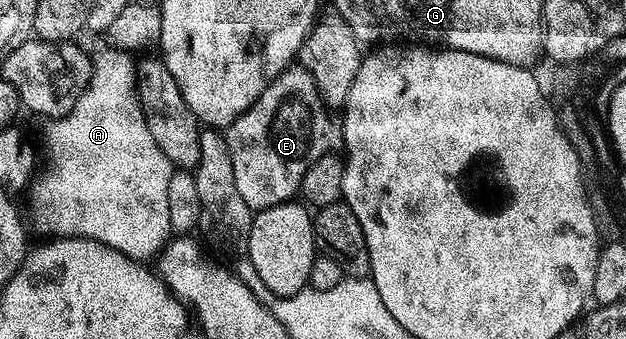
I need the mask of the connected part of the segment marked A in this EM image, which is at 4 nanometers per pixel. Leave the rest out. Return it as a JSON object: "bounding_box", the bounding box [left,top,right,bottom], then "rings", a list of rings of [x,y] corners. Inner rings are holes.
{"bounding_box":[30,66,175,260],"rings":[[[93,66],[90,67],[90,82],[86,85],[85,92],[78,98],[78,102],[71,108],[71,111],[62,118],[56,118],[45,123],[46,126],[46,158],[50,161],[50,179],[35,192],[30,198],[30,214],[34,217],[34,226],[40,233],[46,234],[42,236],[57,236],[59,238],[91,238],[97,242],[102,242],[106,246],[112,247],[113,250],[118,250],[122,254],[126,254],[135,260],[154,260],[161,254],[162,249],[165,248],[167,242],[171,241],[172,231],[170,228],[170,221],[168,220],[168,180],[173,176],[175,167],[170,165],[168,156],[164,156],[164,152],[160,152],[160,144],[156,144],[156,140],[152,140],[152,132],[148,128],[148,124],[144,120],[144,112],[142,105],[138,99],[138,71],[130,74],[130,78],[126,78],[126,74],[122,74],[122,66]]]}

